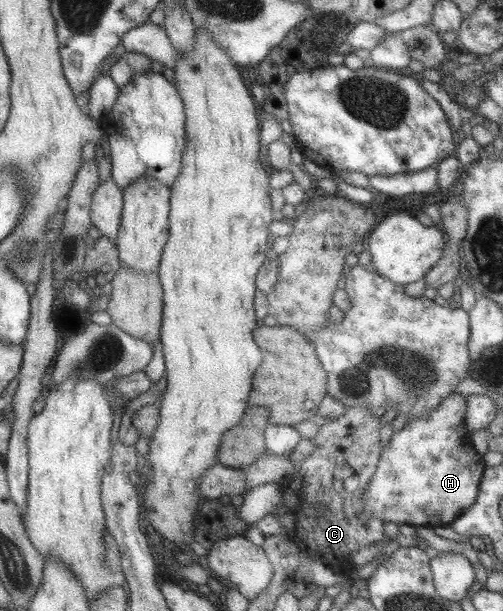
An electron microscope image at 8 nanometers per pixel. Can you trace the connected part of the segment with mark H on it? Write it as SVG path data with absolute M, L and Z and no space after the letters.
M457 392L445 397L430 413L412 417L391 435L381 449L381 454L370 481L363 491L364 505L368 515L396 525L442 527L454 522L475 501L485 465L482 455L469 443L464 418L466 396Z

